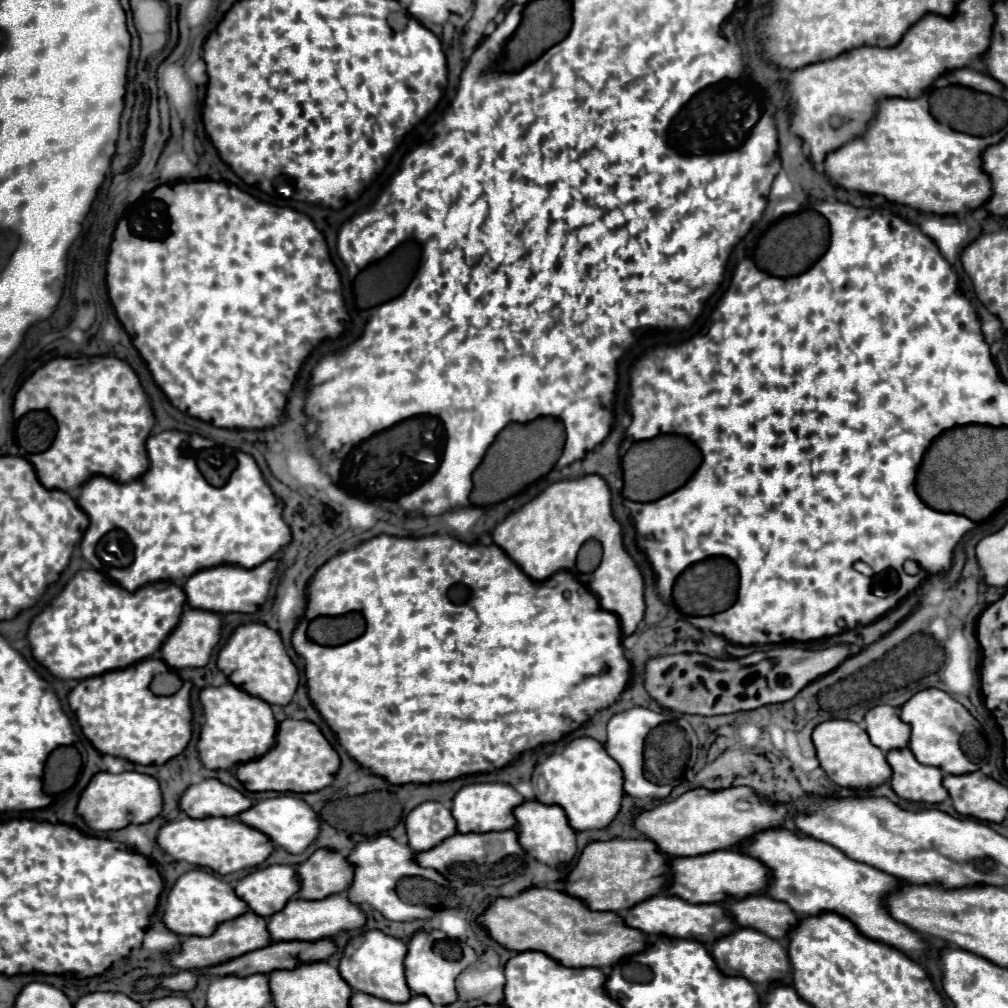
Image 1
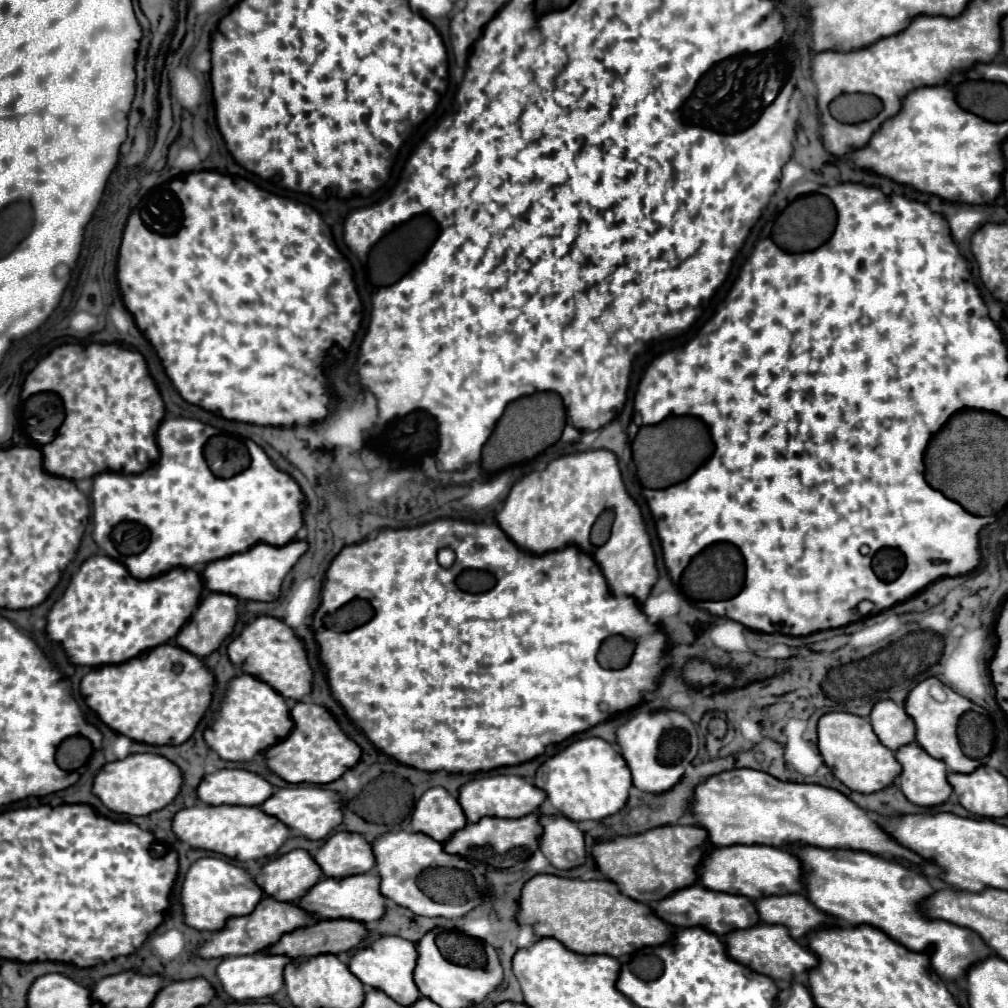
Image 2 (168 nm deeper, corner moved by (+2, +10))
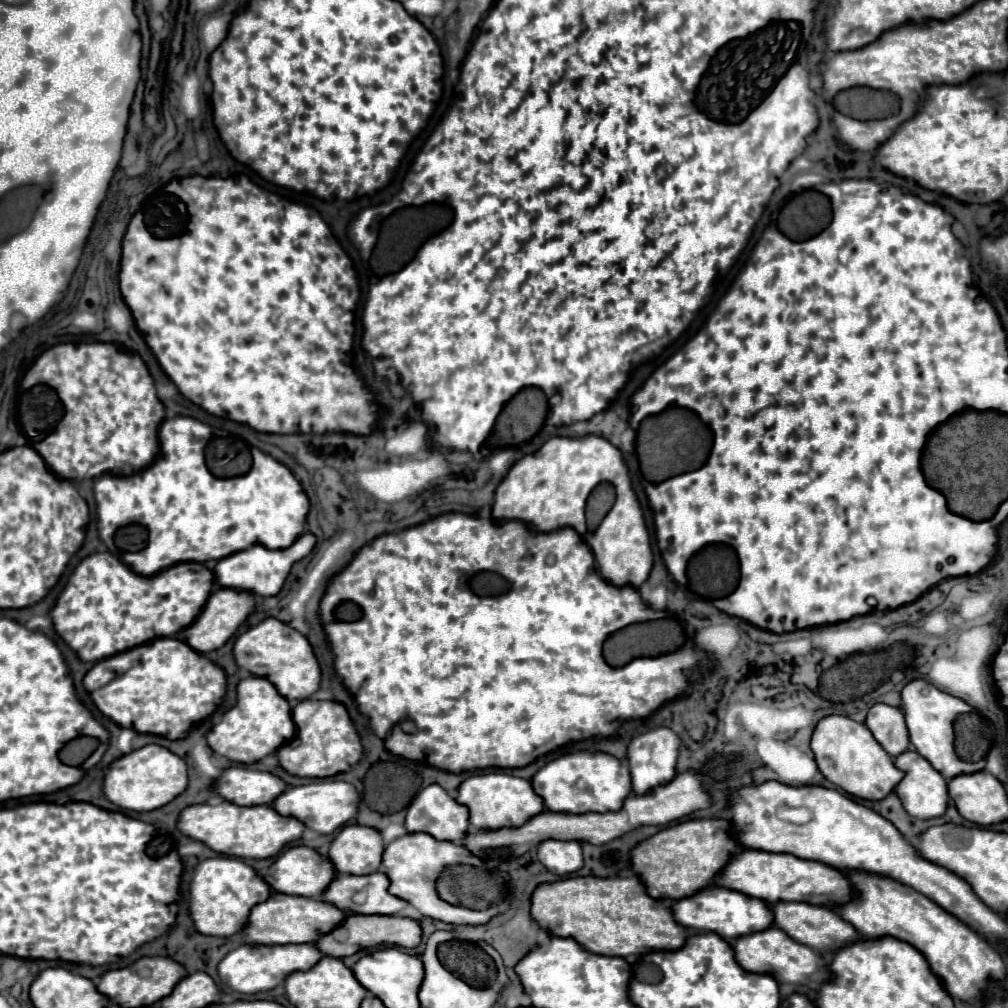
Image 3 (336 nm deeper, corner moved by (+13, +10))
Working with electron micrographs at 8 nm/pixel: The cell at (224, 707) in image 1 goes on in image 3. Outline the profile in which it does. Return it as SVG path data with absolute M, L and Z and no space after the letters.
M244 678L238 682L238 698L236 704L224 712L222 720L212 726L212 730L206 734L206 744L220 756L226 756L232 762L240 764L252 764L272 752L276 752L282 744L286 744L296 728L292 722L290 704L286 698L274 690L272 682L266 678Z

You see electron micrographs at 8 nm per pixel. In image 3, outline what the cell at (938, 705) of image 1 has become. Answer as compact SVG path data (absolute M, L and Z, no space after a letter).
M912 680L904 686L902 690L902 712L906 716L908 732L910 732L910 742L914 744L916 752L924 756L946 780L952 780L958 774L972 774L984 768L984 762L962 762L956 752L954 752L954 730L952 722L958 714L962 712L972 712L972 706L968 706L964 700L954 698L932 684L928 684L928 696L922 694L926 688L924 680Z

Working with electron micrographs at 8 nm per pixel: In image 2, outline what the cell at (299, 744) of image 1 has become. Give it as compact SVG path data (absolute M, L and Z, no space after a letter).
M297 702L297 706L291 710L291 718L295 722L291 734L265 752L267 766L283 780L291 784L329 784L359 762L361 748L341 730L339 722L325 706L313 702Z

